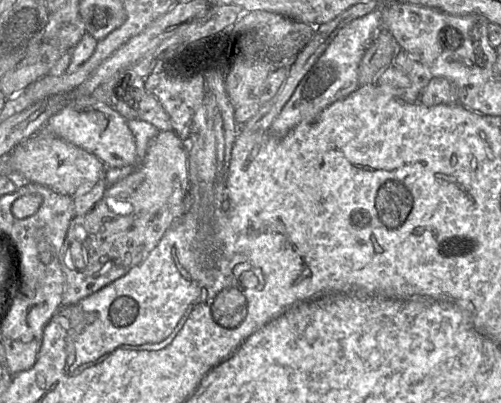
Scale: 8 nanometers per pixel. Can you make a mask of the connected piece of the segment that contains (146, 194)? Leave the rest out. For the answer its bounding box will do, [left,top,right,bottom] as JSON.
[59,131,188,306]

